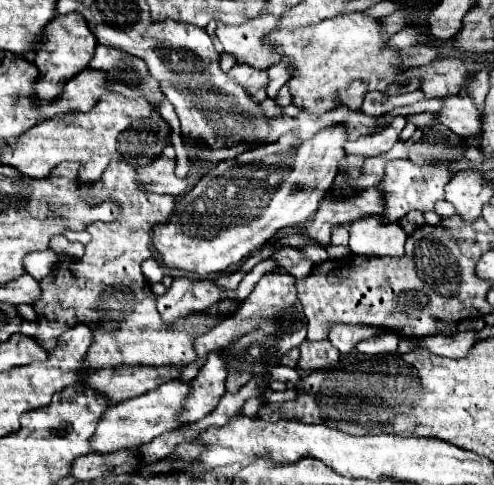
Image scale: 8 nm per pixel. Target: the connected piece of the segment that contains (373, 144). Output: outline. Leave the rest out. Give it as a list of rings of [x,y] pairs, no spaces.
[[[394,117],[394,121],[382,131],[382,133],[376,133],[376,135],[368,135],[368,137],[362,137],[358,141],[348,141],[346,145],[346,153],[364,153],[366,157],[372,157],[372,155],[380,155],[380,153],[386,153],[394,147],[394,143],[398,141],[400,137],[400,131],[404,129],[406,125],[406,117]]]

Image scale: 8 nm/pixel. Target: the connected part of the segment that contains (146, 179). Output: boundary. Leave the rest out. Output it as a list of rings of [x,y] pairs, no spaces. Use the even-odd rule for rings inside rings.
[[[160,157],[160,161],[154,161],[144,169],[136,169],[140,173],[140,185],[144,185],[144,189],[152,189],[152,193],[186,193],[188,181],[174,173],[174,165],[172,157]]]

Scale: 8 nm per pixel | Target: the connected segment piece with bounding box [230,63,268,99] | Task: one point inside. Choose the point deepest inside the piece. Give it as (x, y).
(247, 77)

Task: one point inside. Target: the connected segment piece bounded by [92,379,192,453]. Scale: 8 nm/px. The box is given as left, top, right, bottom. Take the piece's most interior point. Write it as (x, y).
(131, 423)

